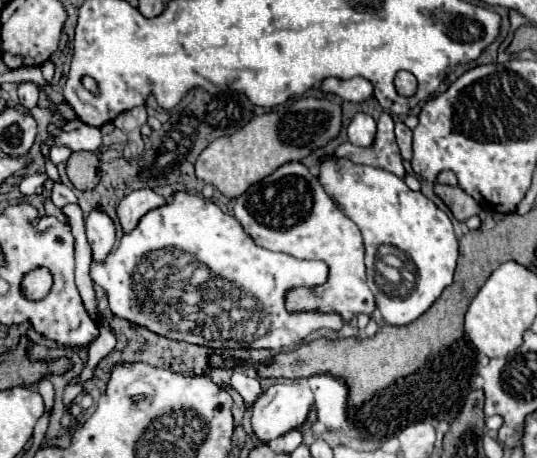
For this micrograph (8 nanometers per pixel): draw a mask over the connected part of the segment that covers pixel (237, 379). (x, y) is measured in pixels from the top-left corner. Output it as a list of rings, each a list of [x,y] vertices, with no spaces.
[[[235,369],[233,377],[231,377],[231,385],[243,395],[245,405],[255,403],[255,399],[261,395],[261,387],[259,387],[259,379],[245,375],[241,369]]]

